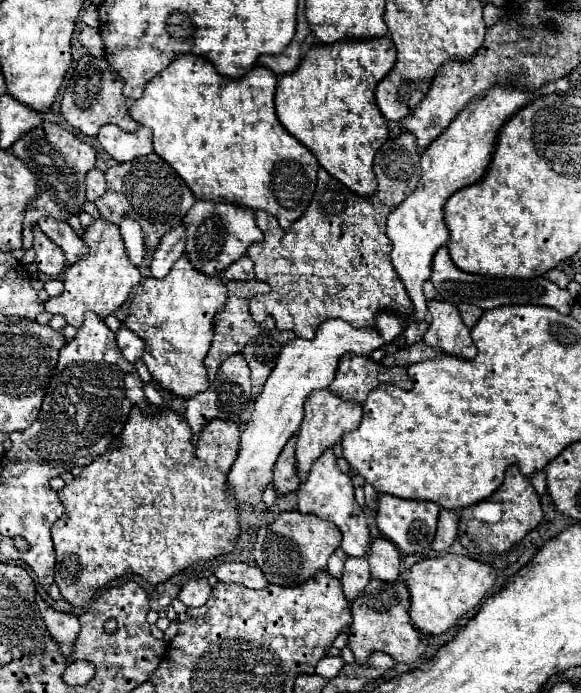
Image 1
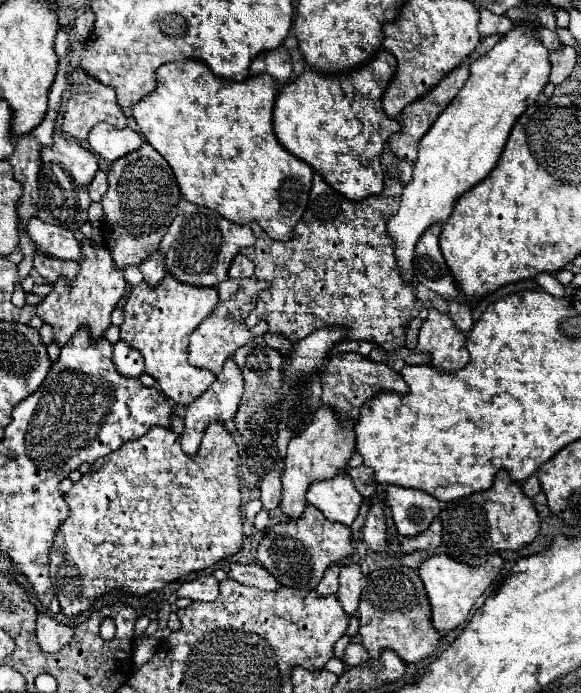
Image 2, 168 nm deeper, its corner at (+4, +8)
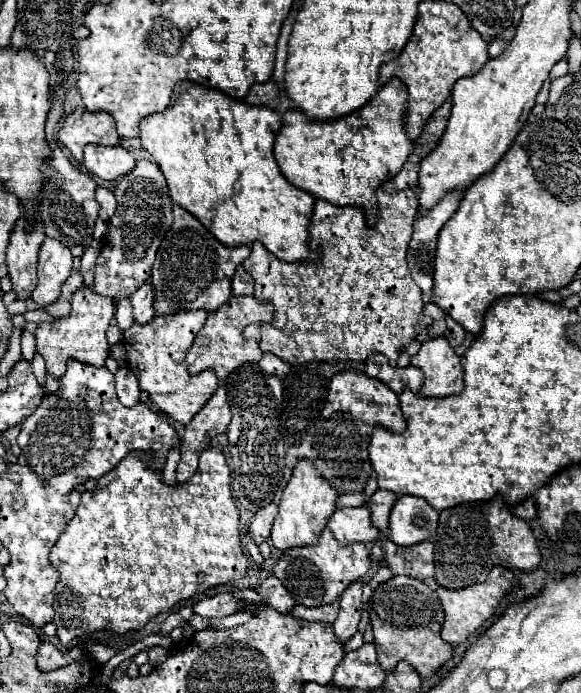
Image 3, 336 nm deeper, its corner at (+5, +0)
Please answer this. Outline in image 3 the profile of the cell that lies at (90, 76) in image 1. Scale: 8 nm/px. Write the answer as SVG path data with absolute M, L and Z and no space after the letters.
M77 107L73 113L67 115L63 129L57 133L59 141L71 151L71 155L81 161L83 147L87 143L101 143L101 145L117 145L119 135L115 131L115 121L107 113L91 113L85 107Z

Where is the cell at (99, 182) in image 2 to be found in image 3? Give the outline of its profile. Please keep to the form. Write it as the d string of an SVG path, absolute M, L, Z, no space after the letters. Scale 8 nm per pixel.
M97 187L97 203L101 205L101 209L99 209L99 217L103 219L103 221L109 221L111 219L111 215L115 213L115 207L117 207L117 201L115 201L115 197L113 197L113 193L109 191L109 189L105 189L105 187Z

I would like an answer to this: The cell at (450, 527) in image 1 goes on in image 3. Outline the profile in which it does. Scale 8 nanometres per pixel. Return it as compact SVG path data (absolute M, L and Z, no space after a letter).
M393 541L385 543L385 561L391 565L393 575L407 575L413 579L429 579L435 573L433 543L423 541L415 547L399 547Z

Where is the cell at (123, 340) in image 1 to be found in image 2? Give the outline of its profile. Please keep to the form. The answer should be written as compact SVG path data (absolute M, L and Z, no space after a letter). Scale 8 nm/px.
M118 341L114 345L114 355L112 355L114 367L120 375L124 375L126 379L138 379L144 373L144 359L140 353L132 351L126 343Z

